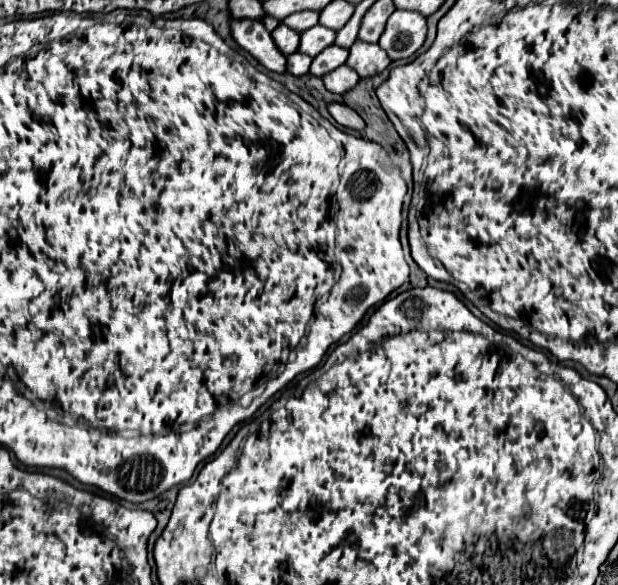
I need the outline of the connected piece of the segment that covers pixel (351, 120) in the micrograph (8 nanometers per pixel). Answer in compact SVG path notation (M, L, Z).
M328 104L328 110L330 110L332 118L334 118L340 126L344 126L344 128L352 128L352 130L362 132L364 126L366 126L364 120L362 120L352 108L348 108L348 106L344 106L344 104Z

